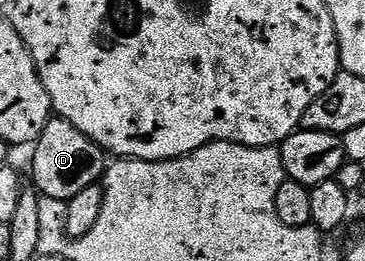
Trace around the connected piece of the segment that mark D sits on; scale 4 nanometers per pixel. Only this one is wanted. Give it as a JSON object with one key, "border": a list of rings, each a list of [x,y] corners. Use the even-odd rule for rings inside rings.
{"border":[[[50,118],[43,133],[32,144],[33,183],[32,186],[46,199],[68,201],[91,185],[101,183],[107,166],[106,152],[91,137],[79,133],[75,125],[66,119]]]}

